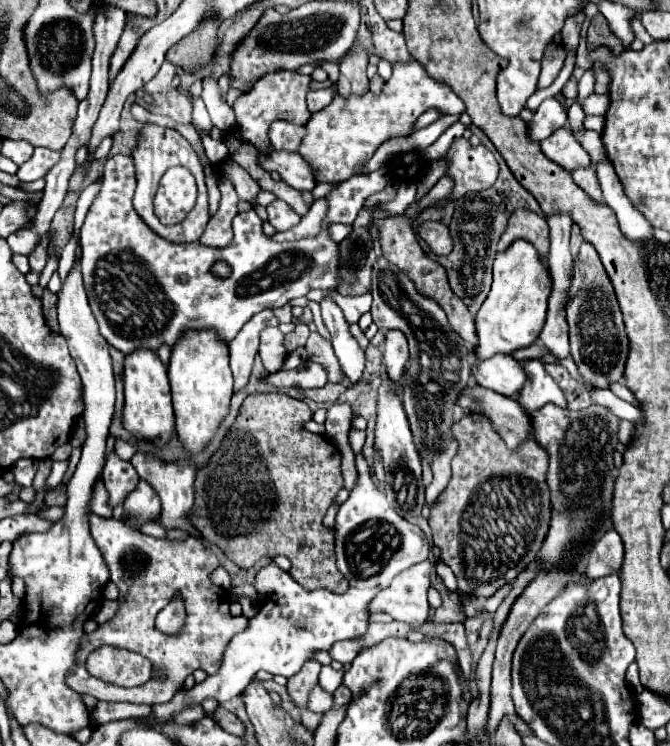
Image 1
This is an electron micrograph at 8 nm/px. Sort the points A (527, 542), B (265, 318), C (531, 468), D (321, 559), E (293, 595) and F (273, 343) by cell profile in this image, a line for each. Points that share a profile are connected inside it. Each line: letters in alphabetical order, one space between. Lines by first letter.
A C
B
D
E
F

